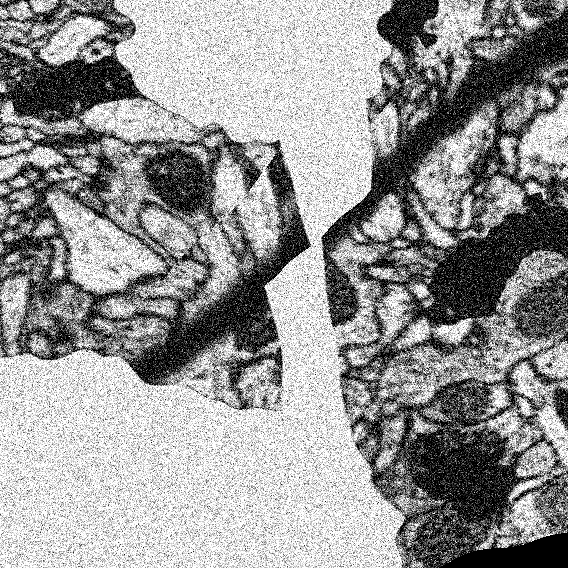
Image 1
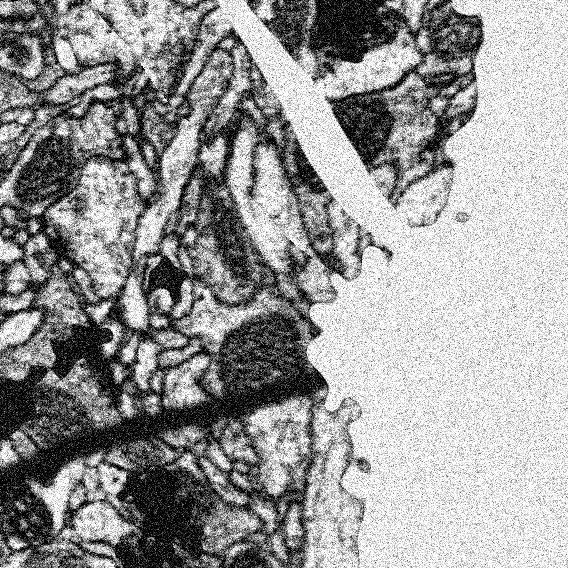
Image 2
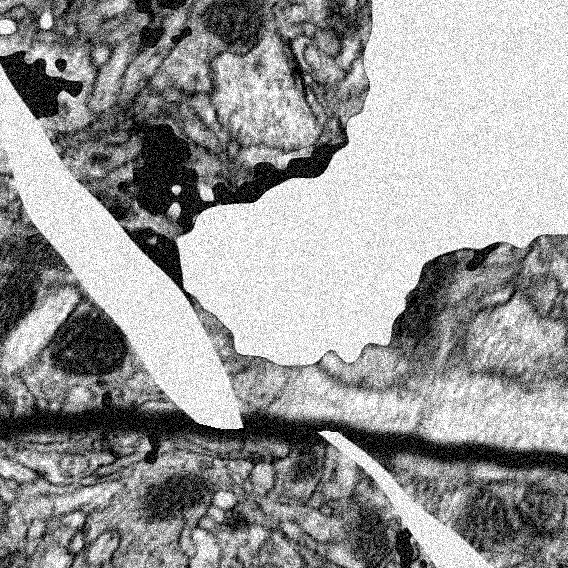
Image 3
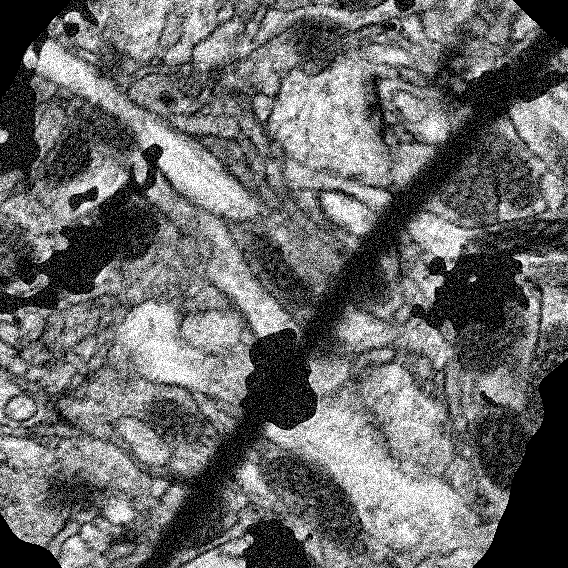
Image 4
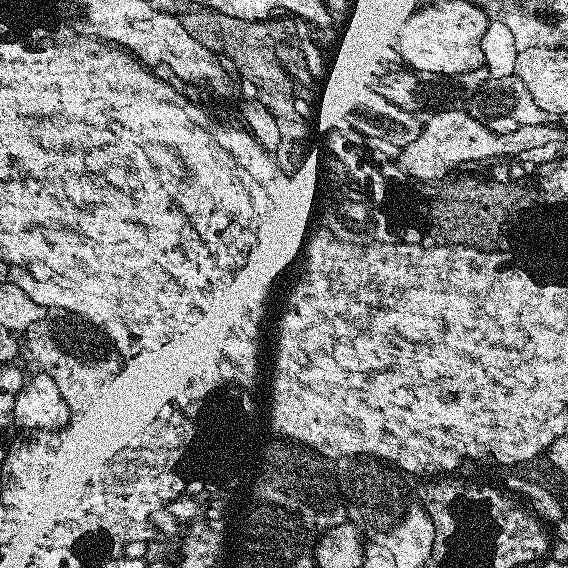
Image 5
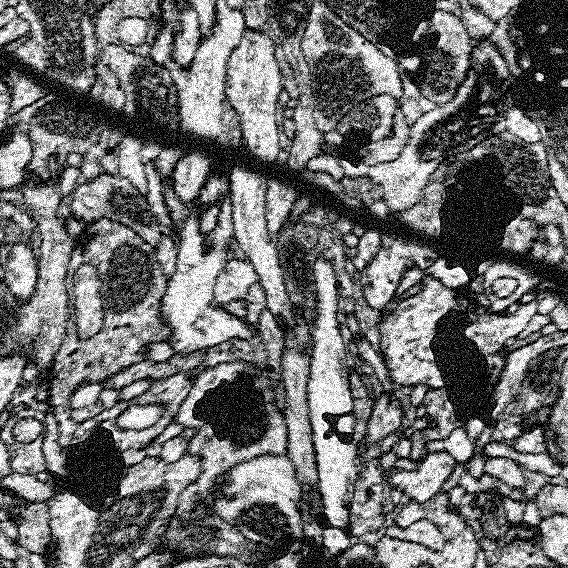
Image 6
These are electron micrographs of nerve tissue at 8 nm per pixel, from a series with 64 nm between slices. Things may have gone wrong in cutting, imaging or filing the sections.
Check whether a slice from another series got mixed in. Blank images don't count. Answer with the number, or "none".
5

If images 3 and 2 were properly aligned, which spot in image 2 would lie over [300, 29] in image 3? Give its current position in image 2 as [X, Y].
[21, 241]

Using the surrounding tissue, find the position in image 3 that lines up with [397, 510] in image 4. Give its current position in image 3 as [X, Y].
[552, 441]

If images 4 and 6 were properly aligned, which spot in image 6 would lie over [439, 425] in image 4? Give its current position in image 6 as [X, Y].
[267, 74]

